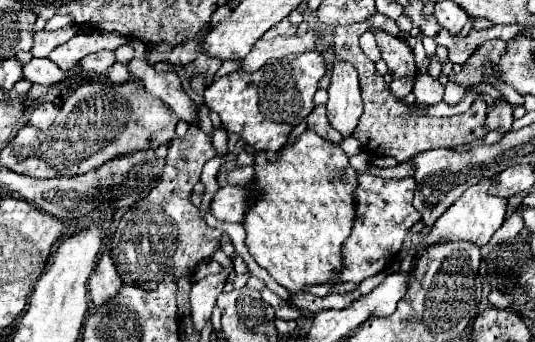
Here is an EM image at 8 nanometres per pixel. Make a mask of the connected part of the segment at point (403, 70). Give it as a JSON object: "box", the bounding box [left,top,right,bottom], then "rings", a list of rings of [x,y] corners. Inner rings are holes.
{"box":[374,32,416,78],"rings":[[[374,32],[374,36],[382,50],[382,60],[388,64],[388,70],[394,74],[394,78],[416,74],[412,48],[408,48],[408,44],[402,38],[390,36],[386,32]]]}

